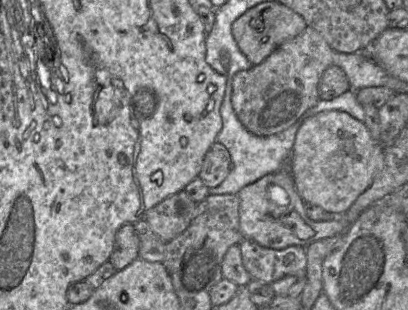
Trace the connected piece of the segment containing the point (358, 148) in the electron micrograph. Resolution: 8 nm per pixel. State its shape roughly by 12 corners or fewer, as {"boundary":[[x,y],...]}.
{"boundary":[[323,111],[298,129],[290,174],[305,203],[344,214],[383,145]]}

